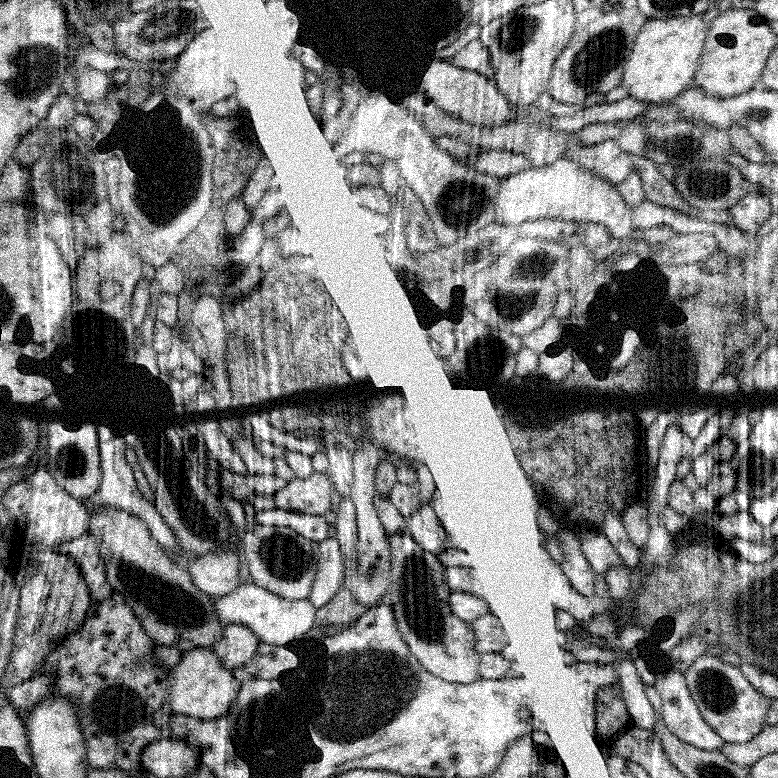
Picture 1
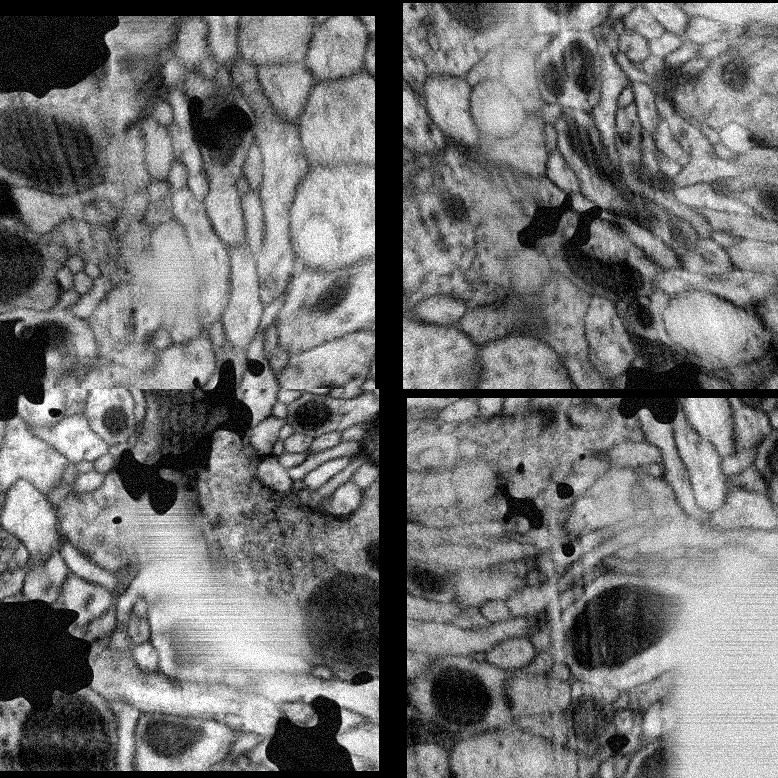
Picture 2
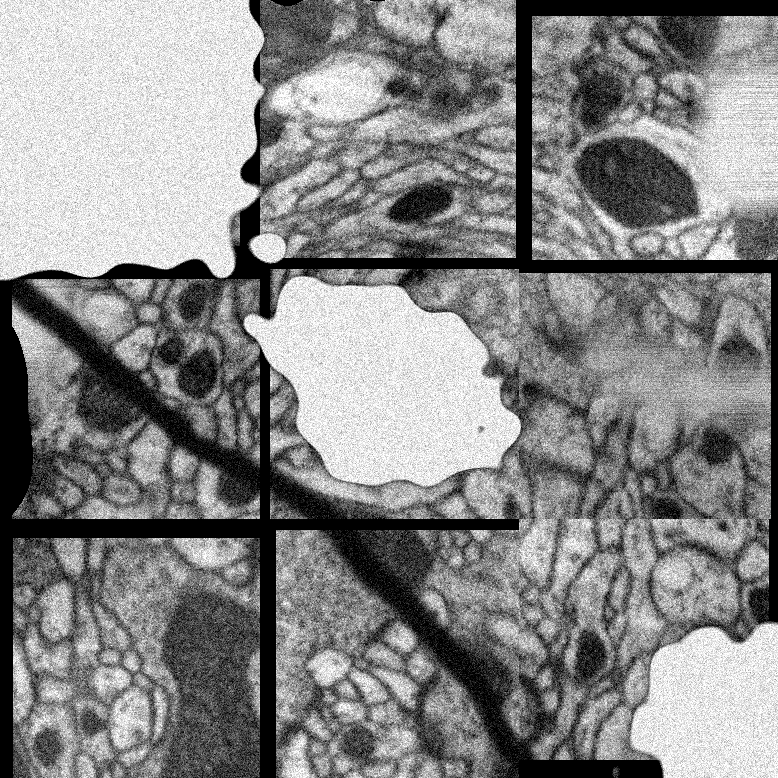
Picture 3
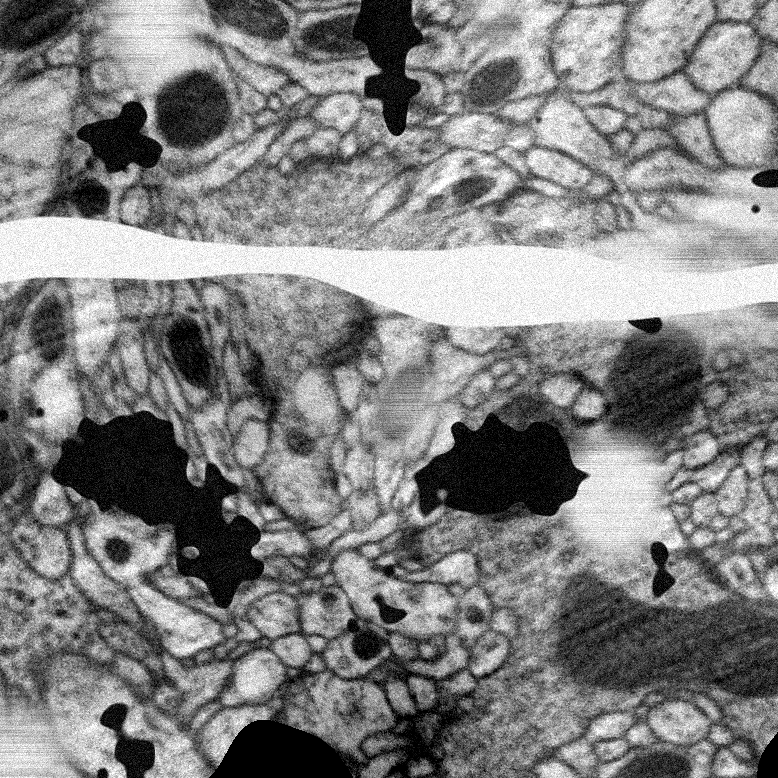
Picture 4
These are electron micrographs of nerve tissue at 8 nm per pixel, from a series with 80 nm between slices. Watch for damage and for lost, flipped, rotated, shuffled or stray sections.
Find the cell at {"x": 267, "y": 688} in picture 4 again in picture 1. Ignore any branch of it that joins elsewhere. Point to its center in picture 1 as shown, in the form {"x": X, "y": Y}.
{"x": 237, "y": 646}

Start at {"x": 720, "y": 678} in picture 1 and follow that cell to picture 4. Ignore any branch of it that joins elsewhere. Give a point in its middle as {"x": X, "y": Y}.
{"x": 678, "y": 721}

